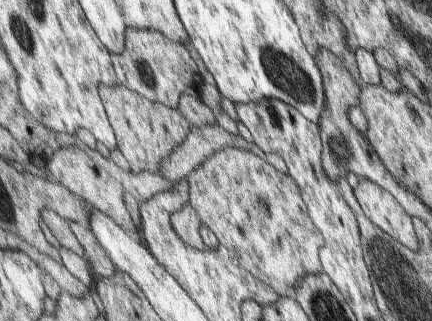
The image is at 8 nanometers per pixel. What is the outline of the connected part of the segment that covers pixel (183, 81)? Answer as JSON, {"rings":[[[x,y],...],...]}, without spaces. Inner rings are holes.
{"rings":[[[127,30],[127,50],[113,54],[115,68],[121,84],[140,92],[153,102],[162,102],[169,108],[180,108],[181,96],[190,94],[200,98],[200,86],[204,82],[198,75],[197,64],[187,49],[157,30]]]}

